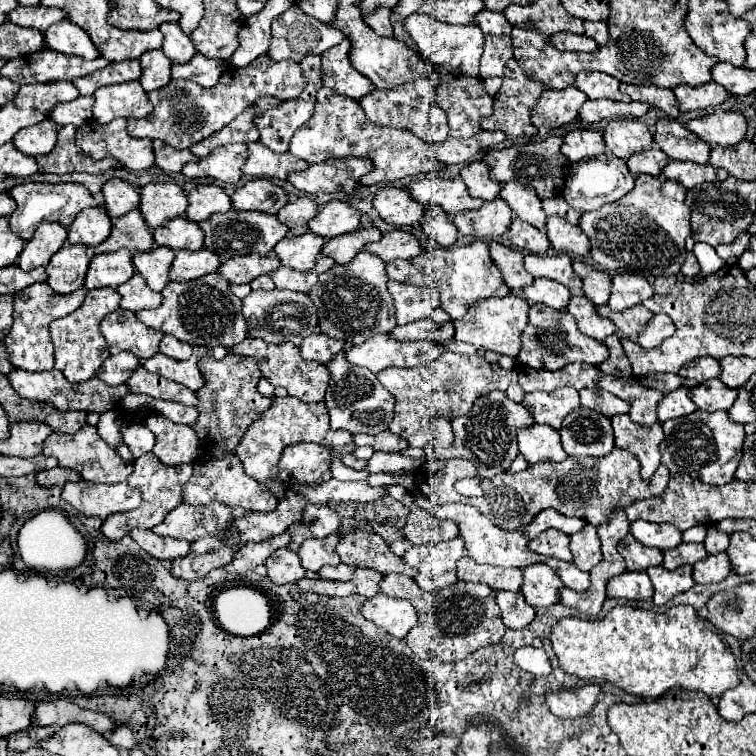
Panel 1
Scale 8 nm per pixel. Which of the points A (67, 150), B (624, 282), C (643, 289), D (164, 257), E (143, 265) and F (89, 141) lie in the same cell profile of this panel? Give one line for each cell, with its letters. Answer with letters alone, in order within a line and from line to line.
A
B C
D E
F

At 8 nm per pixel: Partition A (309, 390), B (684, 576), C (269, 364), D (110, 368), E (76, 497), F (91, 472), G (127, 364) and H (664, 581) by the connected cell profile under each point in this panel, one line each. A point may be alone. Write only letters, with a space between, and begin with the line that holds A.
A C
B H
D G
E
F

